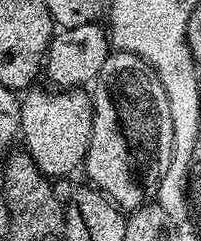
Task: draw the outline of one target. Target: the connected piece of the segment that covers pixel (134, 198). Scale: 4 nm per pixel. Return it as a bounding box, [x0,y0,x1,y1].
[82,51,174,209]

